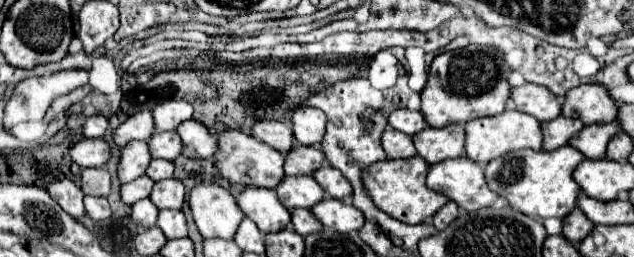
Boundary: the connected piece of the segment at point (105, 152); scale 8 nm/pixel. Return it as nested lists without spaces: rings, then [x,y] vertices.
[[[81,139],[71,149],[71,157],[79,167],[105,167],[111,159],[111,147],[105,139]]]

